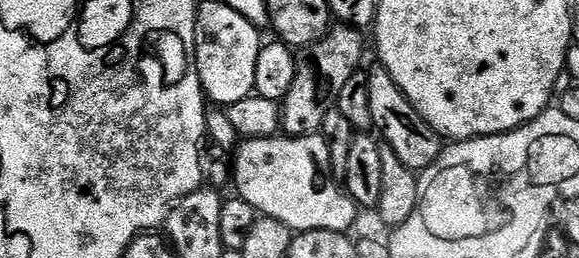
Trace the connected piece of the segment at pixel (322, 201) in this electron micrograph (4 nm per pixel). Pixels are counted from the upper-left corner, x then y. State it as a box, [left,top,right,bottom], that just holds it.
[231,133,359,232]

